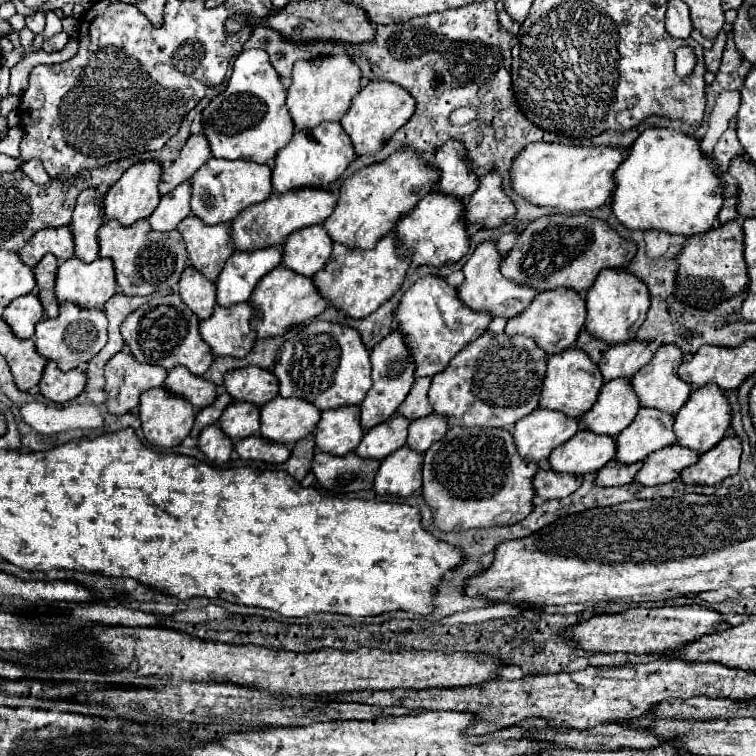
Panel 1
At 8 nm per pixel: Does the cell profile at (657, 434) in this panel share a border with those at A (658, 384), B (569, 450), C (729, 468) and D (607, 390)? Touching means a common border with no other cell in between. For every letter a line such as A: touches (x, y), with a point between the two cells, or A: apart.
A: touches (658, 410)
B: touches (615, 448)
C: apart
D: touches (629, 424)

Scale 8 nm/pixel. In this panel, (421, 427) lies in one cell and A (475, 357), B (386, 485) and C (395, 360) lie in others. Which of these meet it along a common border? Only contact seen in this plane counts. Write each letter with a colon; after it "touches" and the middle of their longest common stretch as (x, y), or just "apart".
A: touches (441, 417)
B: touches (413, 449)
C: apart

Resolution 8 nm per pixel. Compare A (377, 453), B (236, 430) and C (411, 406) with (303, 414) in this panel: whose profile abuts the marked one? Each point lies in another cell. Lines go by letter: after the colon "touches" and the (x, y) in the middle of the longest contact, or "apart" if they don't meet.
A: apart
B: touches (259, 420)
C: apart

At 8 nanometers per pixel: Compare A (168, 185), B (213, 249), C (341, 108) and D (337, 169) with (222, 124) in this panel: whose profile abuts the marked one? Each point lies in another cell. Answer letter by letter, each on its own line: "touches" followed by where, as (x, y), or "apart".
A: touches (208, 143)
B: apart
C: touches (291, 118)
D: touches (282, 147)

